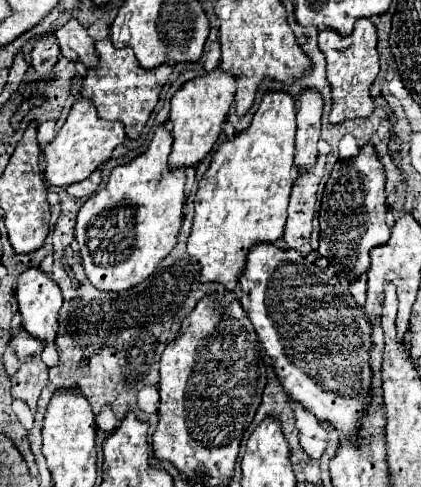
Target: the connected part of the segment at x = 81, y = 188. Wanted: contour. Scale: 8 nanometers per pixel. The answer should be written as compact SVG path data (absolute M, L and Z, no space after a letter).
M101 169L93 171L91 177L87 177L85 181L67 187L67 193L75 195L75 197L91 197L99 189L99 183L101 183Z

